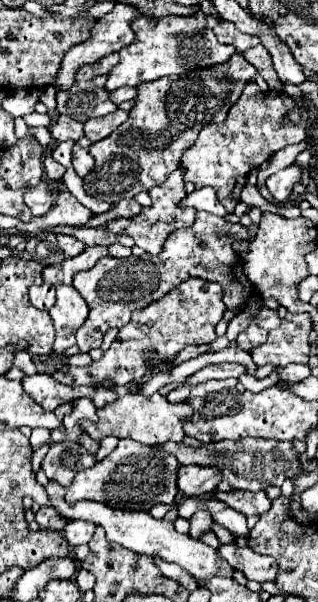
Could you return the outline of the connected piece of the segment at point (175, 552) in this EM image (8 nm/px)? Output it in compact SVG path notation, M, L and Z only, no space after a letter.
M49 482L47 484L47 494L51 498L53 508L71 520L87 520L93 522L97 526L103 526L107 540L113 544L119 544L127 550L133 550L137 554L147 554L147 556L159 556L167 562L175 562L179 566L183 566L197 582L205 582L207 578L221 574L231 578L235 568L229 568L229 564L225 560L221 560L221 556L217 554L217 550L213 550L211 546L207 546L201 540L193 540L187 534L179 534L175 530L175 526L167 520L155 520L149 512L125 512L125 510L117 510L117 508L109 508L105 504L99 502L77 502L73 506L69 506L63 500L63 486L57 482Z

